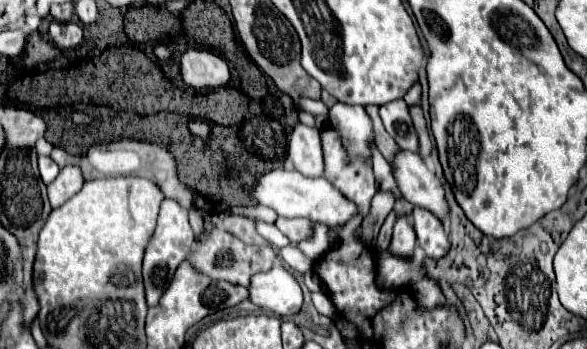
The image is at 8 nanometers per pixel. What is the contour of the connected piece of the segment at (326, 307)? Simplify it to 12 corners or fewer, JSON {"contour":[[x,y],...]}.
{"contour":[[312,292],[312,304],[320,314],[334,318],[334,304],[324,292]]}

